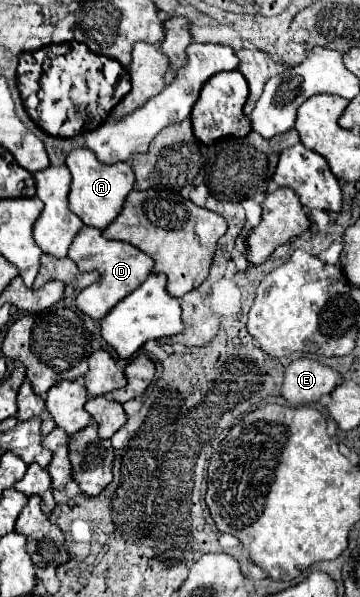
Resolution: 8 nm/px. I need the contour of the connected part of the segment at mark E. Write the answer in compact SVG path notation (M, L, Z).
M297 358L285 368L283 398L287 398L291 406L319 402L323 396L329 396L339 382L343 382L339 370L313 358Z

